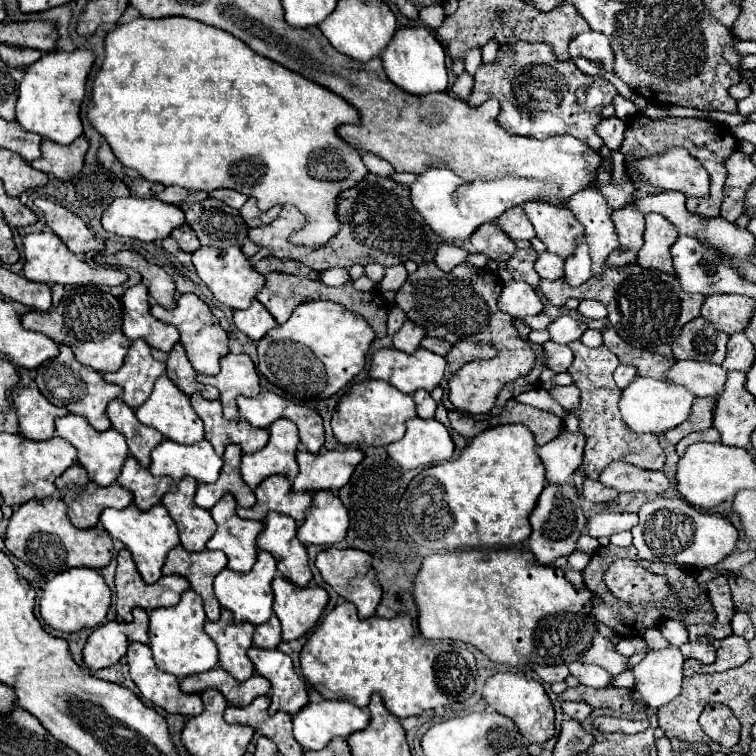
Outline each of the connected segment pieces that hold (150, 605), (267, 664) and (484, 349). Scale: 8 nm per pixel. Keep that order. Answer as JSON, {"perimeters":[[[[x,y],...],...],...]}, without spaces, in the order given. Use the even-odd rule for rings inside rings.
{"perimeters":[[[[120,550],[118,554],[118,568],[116,568],[116,612],[124,622],[132,620],[132,608],[140,606],[144,610],[154,610],[160,606],[174,606],[178,604],[184,590],[188,590],[190,584],[184,576],[162,576],[156,584],[146,584],[142,576],[136,570],[136,564],[128,550]]],[[[252,646],[246,654],[252,660],[256,672],[272,682],[270,714],[282,710],[294,716],[298,710],[302,710],[308,704],[306,682],[294,672],[294,666],[288,654],[276,648],[262,650],[256,646]]],[[[460,340],[458,344],[452,346],[450,356],[446,356],[448,368],[446,368],[446,374],[444,374],[442,382],[440,382],[440,386],[442,386],[444,390],[448,390],[448,378],[450,378],[458,368],[462,368],[466,362],[480,360],[480,358],[494,358],[494,356],[496,356],[496,348],[494,348],[492,344]]]]}

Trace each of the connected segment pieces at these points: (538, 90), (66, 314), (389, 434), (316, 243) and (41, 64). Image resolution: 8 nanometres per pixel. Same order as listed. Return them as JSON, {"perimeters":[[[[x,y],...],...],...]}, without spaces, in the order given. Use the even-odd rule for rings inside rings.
{"perimeters":[[[[506,44],[506,48],[500,48],[492,64],[480,64],[478,72],[474,74],[474,80],[476,82],[468,98],[468,104],[480,106],[482,102],[496,98],[502,106],[498,122],[506,132],[534,138],[572,134],[594,150],[602,148],[604,142],[594,130],[600,122],[598,112],[604,106],[612,104],[618,90],[602,78],[582,74],[572,60],[560,62],[548,44]],[[514,80],[518,80],[518,84],[530,92],[532,100],[528,106],[518,104]]],[[[124,284],[116,288],[98,288],[98,286],[76,286],[68,288],[60,298],[58,306],[48,312],[32,310],[22,316],[22,324],[26,330],[34,330],[46,334],[58,344],[66,344],[74,350],[74,356],[80,364],[86,364],[100,374],[114,372],[122,366],[124,356],[128,352],[130,340],[118,328],[118,320],[122,324],[122,294]]],[[[366,378],[350,386],[350,390],[338,402],[332,414],[332,430],[340,444],[370,444],[388,446],[404,436],[406,420],[416,416],[416,406],[412,396],[402,394],[388,382],[378,382]]],[[[170,16],[170,18],[136,18],[128,24],[118,24],[114,30],[108,32],[106,36],[106,60],[94,80],[94,94],[92,94],[92,104],[88,106],[88,120],[90,124],[108,140],[112,152],[118,156],[118,160],[124,166],[134,168],[140,172],[150,182],[160,182],[164,186],[182,186],[186,190],[206,190],[212,192],[216,188],[230,188],[238,190],[242,194],[254,196],[258,202],[258,208],[262,212],[270,210],[272,206],[284,206],[292,204],[296,206],[304,216],[306,224],[290,234],[290,244],[294,246],[304,246],[304,248],[324,248],[338,232],[340,232],[340,220],[336,216],[336,204],[338,196],[342,190],[354,188],[354,184],[362,182],[366,176],[366,166],[360,160],[360,154],[338,136],[338,126],[342,124],[358,124],[358,110],[350,106],[346,100],[342,100],[338,94],[330,92],[328,88],[302,78],[300,74],[280,66],[274,60],[268,60],[264,56],[258,56],[254,50],[250,50],[242,40],[236,36],[230,36],[228,32],[222,32],[214,26],[202,24],[198,20],[182,18],[182,16]]],[[[54,50],[28,66],[20,82],[16,104],[16,120],[22,124],[22,128],[50,138],[58,144],[72,144],[78,136],[82,136],[80,106],[86,94],[86,78],[94,60],[96,54],[92,54],[90,50]]]]}

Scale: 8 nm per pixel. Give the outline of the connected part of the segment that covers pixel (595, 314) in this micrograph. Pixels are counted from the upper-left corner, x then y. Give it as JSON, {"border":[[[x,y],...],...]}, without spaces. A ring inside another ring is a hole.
{"border":[[[582,300],[576,308],[586,318],[604,318],[606,307],[596,300]]]}

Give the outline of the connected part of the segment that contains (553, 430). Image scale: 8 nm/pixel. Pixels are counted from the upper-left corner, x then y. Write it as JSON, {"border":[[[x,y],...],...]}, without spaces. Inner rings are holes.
{"border":[[[512,400],[512,414],[502,416],[502,422],[524,422],[530,428],[530,432],[534,434],[536,446],[550,442],[564,428],[562,420],[558,416],[532,408],[532,406],[526,406],[526,404],[520,404],[516,400]]]}

